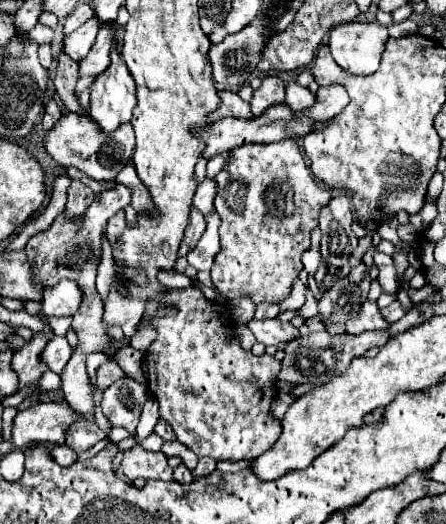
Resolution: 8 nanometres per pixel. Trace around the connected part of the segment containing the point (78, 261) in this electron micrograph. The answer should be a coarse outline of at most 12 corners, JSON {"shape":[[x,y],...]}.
{"shape":[[117,184],[81,226],[57,216],[25,246],[33,280],[49,288],[101,260],[101,232],[131,190]]}

